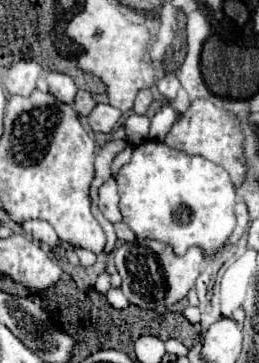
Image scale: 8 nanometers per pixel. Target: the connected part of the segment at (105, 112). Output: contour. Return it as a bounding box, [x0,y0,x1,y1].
[87,104,123,132]

